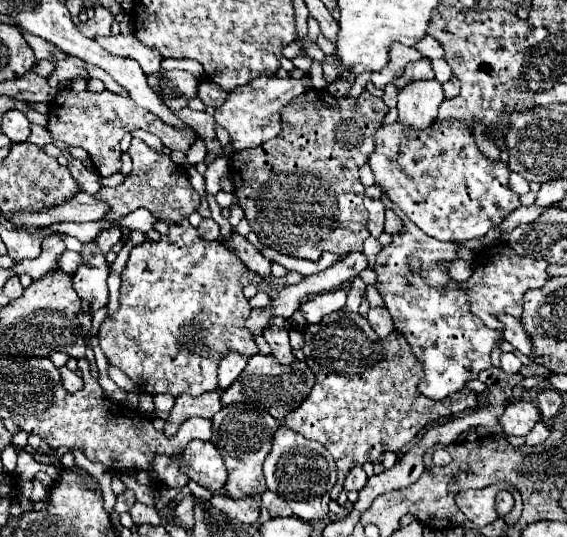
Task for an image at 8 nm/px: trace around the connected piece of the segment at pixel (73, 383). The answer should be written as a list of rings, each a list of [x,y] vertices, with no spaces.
[[[59,368],[59,372],[61,372],[61,384],[63,384],[63,388],[69,392],[69,394],[73,394],[73,392],[77,392],[77,390],[81,390],[83,388],[83,380],[75,374],[75,372],[71,372],[69,368]]]

